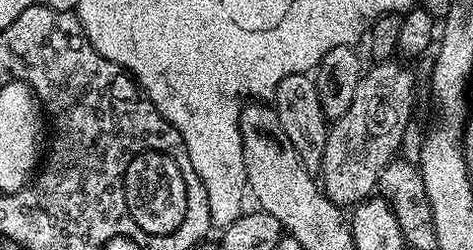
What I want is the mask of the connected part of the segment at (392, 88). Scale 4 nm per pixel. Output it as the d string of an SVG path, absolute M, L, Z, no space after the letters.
M395 62L375 63L372 71L370 68L359 80L357 93L353 93L353 105L330 124L323 154L321 187L329 201L338 207L351 209L368 198L379 186L381 169L400 154L399 146L407 135L411 110L415 107L415 79L409 68Z

